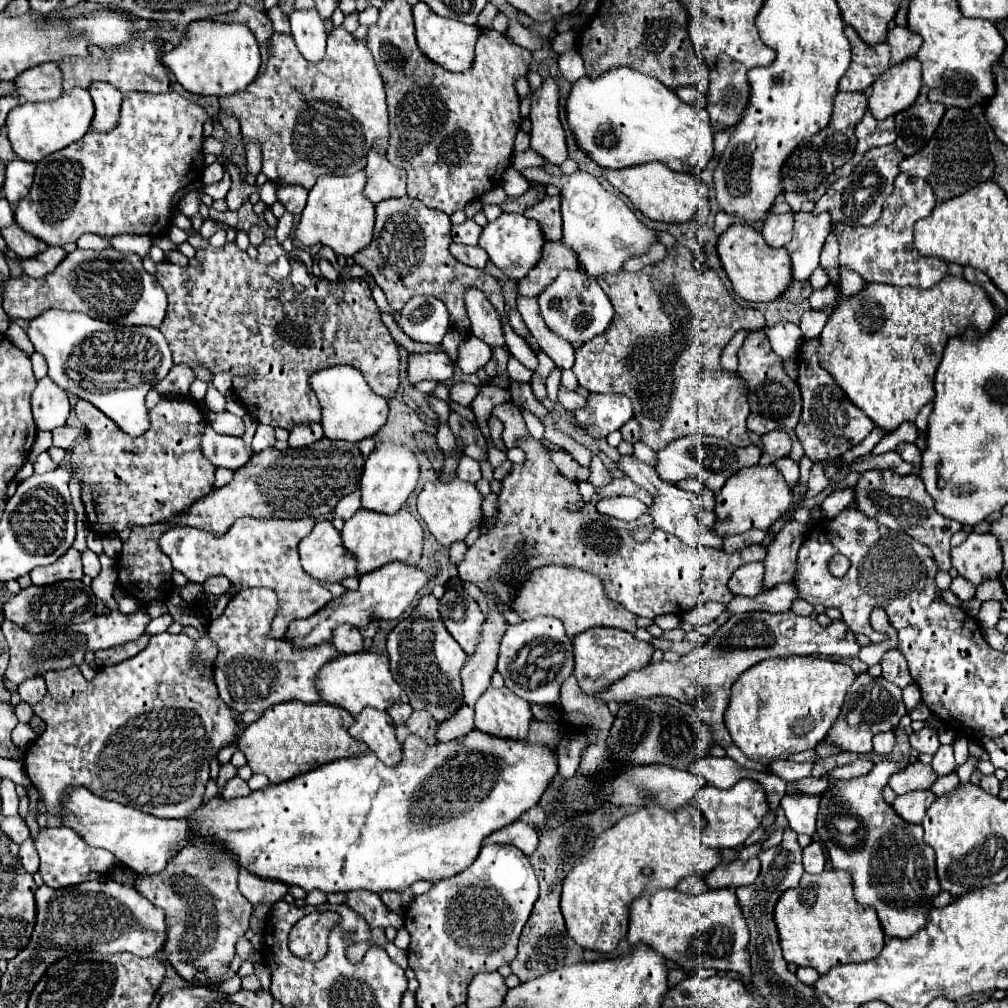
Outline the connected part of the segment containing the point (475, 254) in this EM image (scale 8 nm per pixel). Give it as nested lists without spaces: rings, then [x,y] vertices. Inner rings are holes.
[[[452,243],[450,245],[450,253],[460,263],[466,263],[470,267],[484,269],[484,265],[488,263],[488,253],[480,245],[460,245],[460,243]]]

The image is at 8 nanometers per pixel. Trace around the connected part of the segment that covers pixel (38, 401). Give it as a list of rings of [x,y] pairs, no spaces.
[[[42,377],[32,393],[32,413],[40,431],[62,427],[70,415],[68,395],[50,377]]]

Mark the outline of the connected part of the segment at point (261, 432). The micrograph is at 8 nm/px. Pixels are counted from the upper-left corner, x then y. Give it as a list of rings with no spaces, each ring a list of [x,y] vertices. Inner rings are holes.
[[[258,425],[256,429],[256,435],[254,435],[254,441],[252,441],[252,449],[254,453],[260,453],[262,449],[266,447],[272,447],[276,443],[276,437],[274,437],[274,427],[270,425]]]

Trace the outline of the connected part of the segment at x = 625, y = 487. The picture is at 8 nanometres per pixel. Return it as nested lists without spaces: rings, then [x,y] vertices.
[[[524,435],[518,447],[526,453],[526,461],[512,465],[512,471],[502,479],[498,515],[492,527],[468,547],[466,557],[458,565],[462,581],[474,583],[488,593],[488,597],[500,599],[502,605],[510,607],[522,581],[526,581],[534,569],[560,563],[596,573],[604,581],[608,597],[638,617],[654,619],[664,613],[676,615],[676,607],[680,613],[688,613],[706,601],[732,601],[734,593],[728,589],[728,581],[732,573],[746,563],[744,551],[724,553],[710,547],[690,547],[662,529],[654,529],[646,541],[636,541],[632,533],[652,525],[650,515],[628,523],[596,511],[600,499],[616,495],[636,497],[650,507],[652,495],[640,489],[630,477],[612,479],[608,485],[598,487],[578,513],[568,513],[564,509],[566,503],[580,499],[578,485],[558,471],[552,461],[552,451],[532,435]]]

